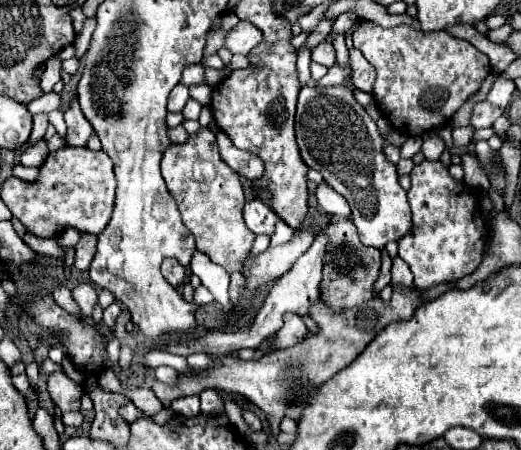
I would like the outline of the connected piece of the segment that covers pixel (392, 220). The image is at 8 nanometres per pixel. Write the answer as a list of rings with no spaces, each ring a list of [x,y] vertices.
[[[306,84],[298,96],[298,110],[296,110],[296,140],[302,154],[302,160],[308,168],[318,170],[326,184],[334,188],[338,194],[346,198],[352,210],[352,220],[358,228],[360,240],[366,246],[382,250],[388,242],[400,240],[412,226],[412,212],[406,200],[406,192],[398,184],[398,172],[392,162],[384,156],[384,138],[378,132],[376,122],[368,116],[366,108],[358,104],[354,98],[354,86],[340,84],[340,86],[318,86]]]

